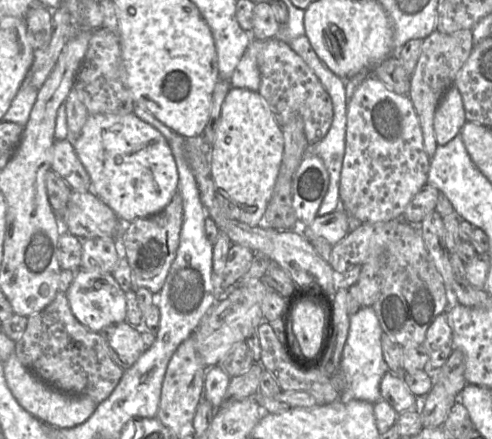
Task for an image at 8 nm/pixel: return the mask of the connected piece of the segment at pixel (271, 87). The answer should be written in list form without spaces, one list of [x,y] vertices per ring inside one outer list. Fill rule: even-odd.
[[[276,37],[257,41],[252,38],[252,46],[258,51],[257,65],[261,83],[258,92],[273,111],[281,126],[299,115],[304,122],[304,134],[309,145],[319,142],[329,131],[333,117],[333,103],[325,87],[291,46]]]

